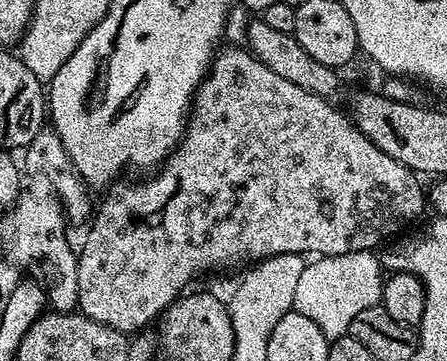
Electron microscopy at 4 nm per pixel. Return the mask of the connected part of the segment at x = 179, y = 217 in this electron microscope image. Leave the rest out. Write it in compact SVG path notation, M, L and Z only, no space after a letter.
M228 46L224 51L222 50L213 57L212 64L209 66L207 74L204 75L203 82L196 90L196 97L192 100L190 117L186 122L184 137L180 139L179 146L170 155L173 167L168 184L174 189L174 192L170 192L168 200L170 200L170 212L172 212L172 218L176 224L174 234L178 238L182 238L184 254L176 254L178 258L166 258L166 254L148 254L146 258L144 258L144 254L138 254L138 252L132 254L126 238L124 236L118 238L118 222L112 224L112 218L108 218L108 214L104 214L99 209L95 211L94 217L91 219L90 225L92 224L92 227L89 228L88 235L84 238L84 247L78 250L79 262L74 275L74 293L79 302L79 313L85 314L87 318L98 324L106 324L110 328L120 330L127 335L143 331L147 327L144 326L147 322L152 321L153 323L177 298L181 297L182 291L188 288L183 288L183 286L190 285L199 274L204 274L207 270L214 269L215 266L232 266L235 262L245 261L244 263L247 263L249 260L272 258L276 254L339 256L359 250L375 251L376 245L383 238L389 237L388 239L391 239L393 236L399 235L401 233L399 230L403 226L410 225L423 212L424 206L426 208L426 190L420 187L419 180L421 179L417 172L399 163L398 160L392 159L386 152L380 151L359 130L347 113L344 113L345 115L339 114L332 107L333 103L329 99L320 98L306 88L290 83L282 75L272 72L266 64L260 62L256 55L247 49L239 50L236 46Z

